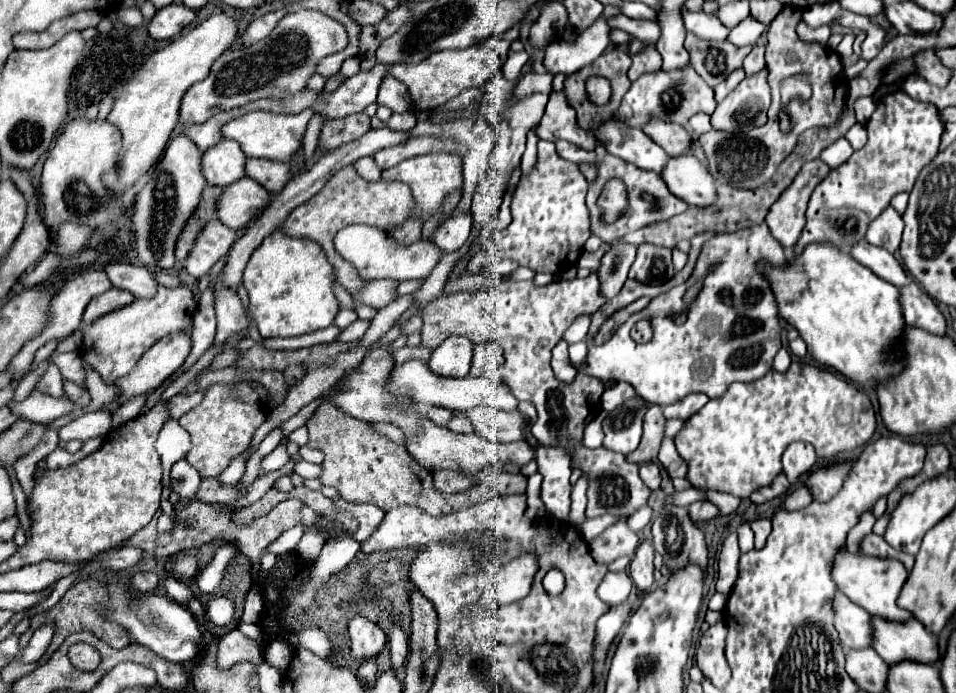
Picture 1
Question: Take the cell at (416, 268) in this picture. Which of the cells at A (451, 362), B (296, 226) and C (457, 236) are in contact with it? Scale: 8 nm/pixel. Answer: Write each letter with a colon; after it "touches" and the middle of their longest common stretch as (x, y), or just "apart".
A: apart
B: touches (347, 260)
C: touches (437, 246)

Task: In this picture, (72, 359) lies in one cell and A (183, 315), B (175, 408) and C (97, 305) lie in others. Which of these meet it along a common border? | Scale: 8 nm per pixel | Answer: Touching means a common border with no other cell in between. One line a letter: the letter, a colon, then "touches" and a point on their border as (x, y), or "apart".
A: touches (81, 359)
B: apart
C: apart

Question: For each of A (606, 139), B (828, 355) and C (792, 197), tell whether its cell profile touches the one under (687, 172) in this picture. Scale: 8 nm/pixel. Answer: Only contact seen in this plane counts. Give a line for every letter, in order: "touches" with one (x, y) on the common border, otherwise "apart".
A: touches (665, 165)
B: apart
C: apart

